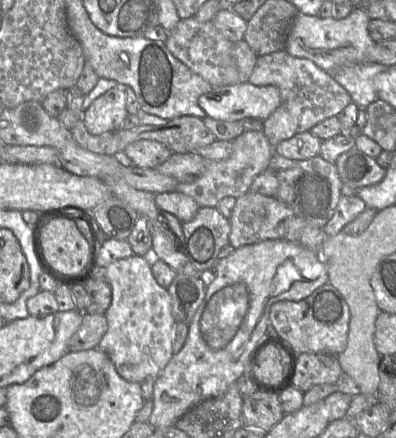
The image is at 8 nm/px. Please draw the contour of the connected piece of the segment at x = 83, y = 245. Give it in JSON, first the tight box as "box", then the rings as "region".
{"box":[41,218,92,277],"region":[[[58,218],[41,231],[41,243],[47,261],[68,277],[82,277],[92,262],[92,246],[75,222]]]}

